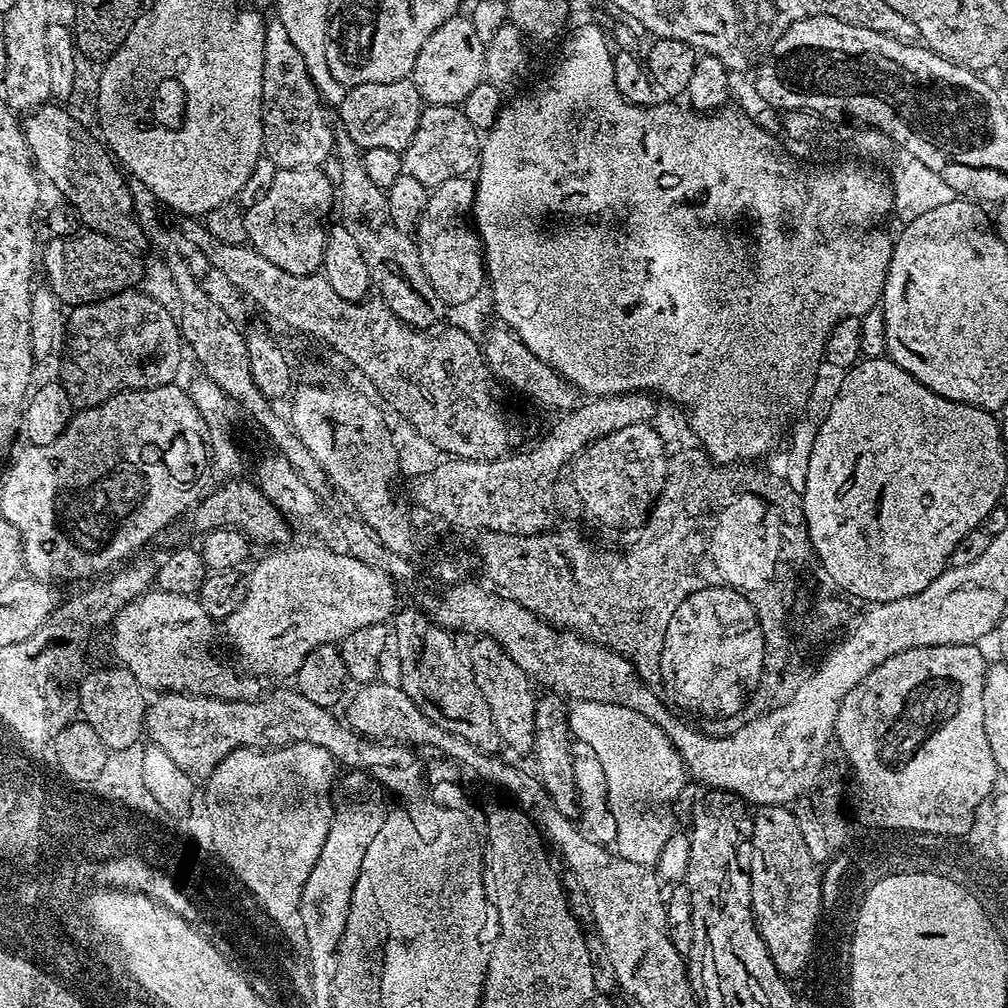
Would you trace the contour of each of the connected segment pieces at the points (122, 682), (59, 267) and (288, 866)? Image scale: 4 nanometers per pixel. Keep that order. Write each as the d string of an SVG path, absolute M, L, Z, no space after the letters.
M123 666L115 667L94 670L80 678L77 683L78 712L84 723L94 726L94 731L99 733L102 743L127 750L145 731L146 692Z
M91 230L81 231L68 239L52 238L49 241L42 248L43 279L65 305L89 304L113 296L115 292L129 291L140 276L140 260L125 241Z
M292 743L272 749L236 748L205 781L205 806L210 807L218 850L274 916L286 916L294 910L300 888L306 884L321 853L335 812L330 802L334 770L335 760L324 747Z

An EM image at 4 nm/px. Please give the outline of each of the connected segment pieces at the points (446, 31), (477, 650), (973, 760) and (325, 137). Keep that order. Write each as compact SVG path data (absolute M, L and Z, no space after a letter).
M457 14L442 22L442 26L438 26L438 30L434 30L430 38L426 38L426 46L418 50L418 62L414 62L410 77L421 101L425 105L463 105L466 94L470 94L470 90L474 90L474 86L478 86L485 79L485 51L486 44L474 30L467 15Z
M480 636L472 644L472 649L467 649L466 659L472 673L474 682L478 682L478 690L482 690L482 698L486 698L486 706L490 706L490 715L494 718L494 726L498 729L501 741L512 748L530 750L534 746L534 718L536 717L536 702L538 692L535 692L534 681L502 650L497 640L489 636Z
M955 644L954 646L922 646L914 650L906 650L902 654L894 654L890 658L886 658L886 662L882 662L882 666L875 668L869 676L862 678L862 682L858 682L858 686L854 690L850 690L850 694L846 694L846 698L840 703L840 709L836 715L834 740L835 743L840 743L840 746L838 746L840 752L845 752L847 756L852 756L856 780L860 780L860 816L864 816L864 820L872 820L872 824L892 824L894 826L903 826L904 828L936 828L936 832L960 832L960 828L968 828L968 820L972 820L972 808L976 808L976 804L980 801L980 796L990 794L991 787L996 784L998 779L993 755L988 755L988 744L984 744L984 728L980 728L980 708L989 661L984 660L983 654L978 649L979 647L976 644Z
M272 18L264 26L264 73L260 87L260 103L264 118L263 155L274 162L277 169L318 168L333 155L336 147L334 124L328 121L329 109L320 99L320 92L302 62L286 26Z

